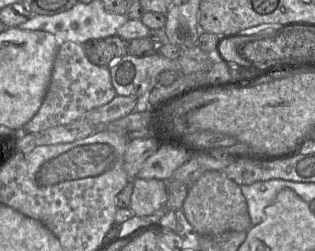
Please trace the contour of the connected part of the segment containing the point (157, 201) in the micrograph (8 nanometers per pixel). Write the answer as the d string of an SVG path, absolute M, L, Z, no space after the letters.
M132 178L132 182L134 187L129 209L133 211L134 215L144 218L161 213L167 201L167 182L157 179L140 178Z

